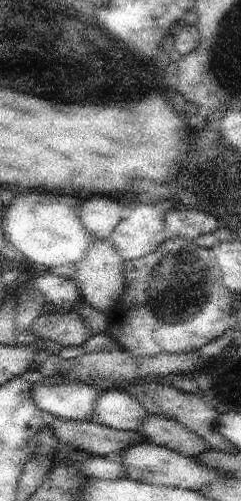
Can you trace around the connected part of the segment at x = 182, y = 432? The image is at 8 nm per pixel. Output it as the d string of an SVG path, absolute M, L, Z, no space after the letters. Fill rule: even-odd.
M147 414L140 429L136 430L149 442L168 447L190 458L196 459L210 448L202 437L163 414Z

